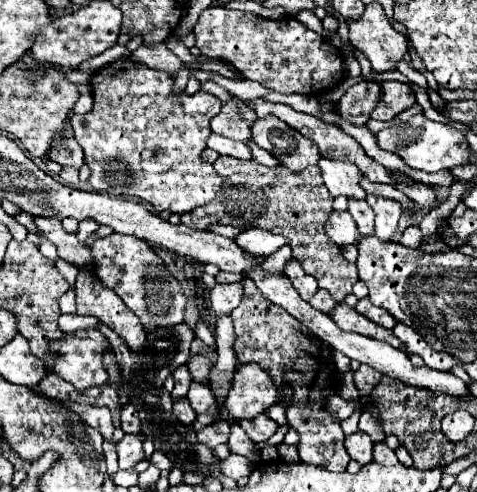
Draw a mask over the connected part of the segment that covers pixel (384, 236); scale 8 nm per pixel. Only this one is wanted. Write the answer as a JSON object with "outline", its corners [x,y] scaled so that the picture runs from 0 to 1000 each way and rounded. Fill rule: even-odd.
{"outline":[[[767,396],[767,409],[780,421],[780,429],[788,433],[784,478],[797,482],[801,490],[813,490],[834,461],[834,445],[843,437],[843,417],[826,404],[805,404],[805,400],[788,400],[788,396]]]}

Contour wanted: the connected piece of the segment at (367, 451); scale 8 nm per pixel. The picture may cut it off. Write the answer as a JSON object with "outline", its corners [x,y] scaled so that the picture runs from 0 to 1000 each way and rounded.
{"outline":[[[746,876],[742,884],[725,888],[725,917],[755,945],[776,941],[776,933],[780,933],[780,909],[784,909],[780,892],[767,880],[759,880],[759,876]]]}

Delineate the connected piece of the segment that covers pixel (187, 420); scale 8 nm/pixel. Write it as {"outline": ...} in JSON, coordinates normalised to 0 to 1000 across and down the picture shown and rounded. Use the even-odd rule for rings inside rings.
{"outline":[[[377,811],[373,819],[365,819],[365,843],[377,852],[377,860],[386,860],[390,868],[403,868],[403,860],[411,856],[411,839],[398,827],[398,819],[390,819],[386,811]]]}

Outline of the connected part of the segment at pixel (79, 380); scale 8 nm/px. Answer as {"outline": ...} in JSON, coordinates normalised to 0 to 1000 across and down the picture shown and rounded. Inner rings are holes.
{"outline":[[[168,669],[159,677],[138,677],[130,689],[117,689],[101,701],[101,717],[117,722],[109,738],[96,738],[101,762],[122,762],[126,770],[155,783],[164,799],[176,799],[180,791],[197,783],[226,783],[226,758],[214,738],[214,722],[231,709],[226,689],[205,669]]]}

